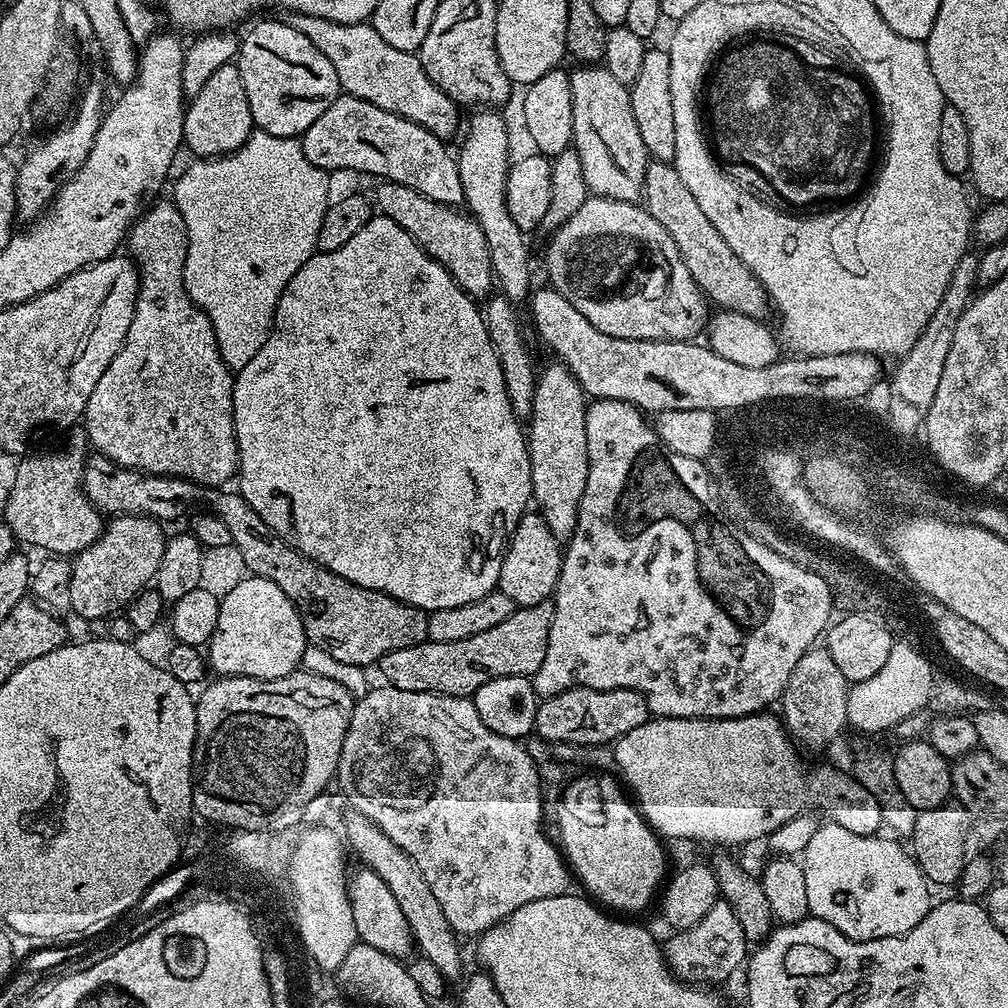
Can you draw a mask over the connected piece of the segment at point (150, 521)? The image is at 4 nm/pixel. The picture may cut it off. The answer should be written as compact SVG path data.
M116 514L105 523L104 531L93 544L76 553L71 561L70 574L70 606L75 615L80 615L84 620L100 620L103 616L112 618L123 613L131 600L155 581L158 562L162 562L162 550L166 539L166 532L159 527L163 528L151 516Z

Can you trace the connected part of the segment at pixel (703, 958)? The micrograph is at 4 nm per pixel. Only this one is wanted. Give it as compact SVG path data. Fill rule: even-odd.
M720 898L692 928L666 941L663 950L668 967L680 980L708 986L710 982L728 979L739 967L741 969L747 961L750 948L732 905Z

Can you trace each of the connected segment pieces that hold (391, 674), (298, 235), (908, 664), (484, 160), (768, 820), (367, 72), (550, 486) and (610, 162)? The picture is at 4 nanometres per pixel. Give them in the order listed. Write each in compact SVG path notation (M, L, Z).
M552 600L538 602L538 606L517 608L514 614L510 614L510 618L506 618L506 622L498 622L498 626L482 630L482 634L474 634L474 638L462 638L458 642L434 642L427 639L423 644L390 650L390 654L386 654L378 662L378 669L388 679L385 681L398 690L472 698L480 686L499 676L535 676L538 666L542 666L542 658L546 658L546 642L550 642L550 622L554 622Z
M259 130L253 131L248 141L236 152L219 158L196 158L191 161L193 164L181 174L176 180L176 189L173 190L171 199L176 209L182 214L182 222L186 222L186 234L188 235L188 249L186 250L186 266L184 267L184 285L190 299L202 309L210 318L212 329L216 335L216 345L226 362L226 366L238 370L262 350L266 338L272 333L272 319L278 306L278 298L282 298L282 290L302 270L302 266L310 259L313 252L317 251L318 230L322 230L324 215L330 203L328 196L329 173L324 169L314 166L314 162L306 160L306 154L302 154L302 146L299 139L291 136L275 136L266 134Z
M906 640L893 641L890 655L878 674L849 687L847 716L849 725L862 732L893 729L898 723L921 713L928 705L934 666Z
M480 110L472 121L467 121L468 137L458 151L456 165L462 178L464 204L467 211L482 226L486 246L492 259L492 275L499 291L513 304L523 305L533 291L532 252L528 249L529 237L510 218L506 208L506 178L510 167L508 160L508 128L496 110Z
M768 715L735 716L729 720L662 716L649 718L642 726L630 730L630 734L621 736L614 744L616 767L619 775L624 775L623 783L632 787L631 795L640 815L661 837L697 840L700 844L763 841L784 823L804 813L822 814L825 821L846 826L850 834L877 835L884 819L878 802L874 802L874 794L866 791L849 773L847 776L828 764L807 768L800 757L801 749L794 743L781 717Z
M287 10L281 11L278 19L286 26L298 30L298 34L306 34L306 38L310 38L310 42L314 42L314 46L318 46L326 58L330 58L334 74L338 74L338 82L347 95L362 98L378 106L378 110L390 110L390 114L418 122L418 126L430 130L430 134L445 142L451 141L451 136L459 128L461 131L461 109L437 84L430 82L419 55L390 46L390 42L385 42L382 34L378 34L371 23L339 24L330 22L330 18Z
M551 362L539 369L530 423L526 428L530 454L532 500L540 516L546 518L550 534L561 542L574 534L578 506L586 490L588 451L586 450L586 414L588 404L582 386L565 364Z
M576 66L573 69L570 72L574 106L572 144L582 158L582 174L589 193L611 200L639 201L644 194L644 175L650 157L634 118L629 85L618 82L618 78L603 66Z

